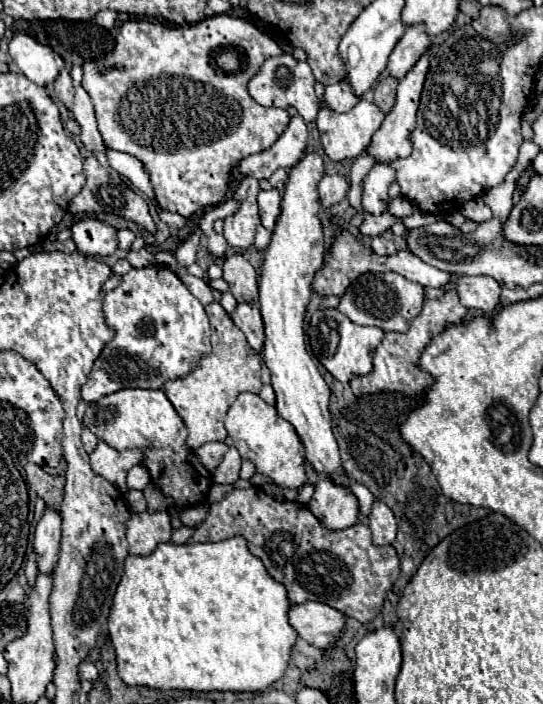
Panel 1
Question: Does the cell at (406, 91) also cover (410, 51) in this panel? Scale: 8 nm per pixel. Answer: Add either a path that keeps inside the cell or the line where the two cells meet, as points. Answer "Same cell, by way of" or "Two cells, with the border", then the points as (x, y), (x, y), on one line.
Two cells, with the border (399, 80), (407, 75), (407, 72), (413, 68), (423, 54), (431, 51)

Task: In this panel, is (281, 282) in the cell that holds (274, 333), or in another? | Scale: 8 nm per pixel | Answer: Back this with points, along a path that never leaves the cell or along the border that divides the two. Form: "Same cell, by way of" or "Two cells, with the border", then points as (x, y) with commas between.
Same cell, by way of (276, 308)

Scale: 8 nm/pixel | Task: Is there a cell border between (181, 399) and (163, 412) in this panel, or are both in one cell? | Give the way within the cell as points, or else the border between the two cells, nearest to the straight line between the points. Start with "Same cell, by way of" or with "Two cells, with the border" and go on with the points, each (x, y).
Two cells, with the border (162, 390), (183, 419), (183, 422), (187, 425), (188, 436), (186, 443), (189, 448), (195, 451)

